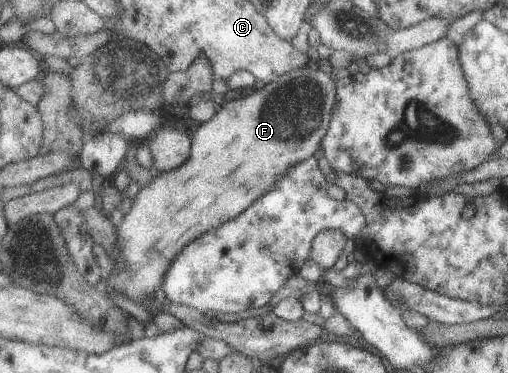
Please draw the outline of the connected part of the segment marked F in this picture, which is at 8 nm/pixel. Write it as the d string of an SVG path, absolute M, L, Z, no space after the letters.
M307 67L267 84L249 97L225 103L217 116L201 125L194 135L191 160L178 169L163 172L138 193L130 213L118 226L121 259L109 274L110 287L138 304L155 298L159 289L164 290L170 270L189 245L242 217L251 205L278 186L278 180L295 165L313 158L330 132L339 102L337 81L321 69L313 71Z

